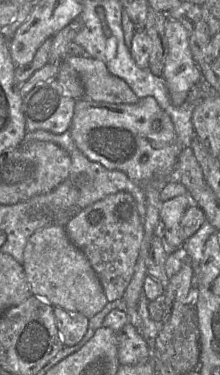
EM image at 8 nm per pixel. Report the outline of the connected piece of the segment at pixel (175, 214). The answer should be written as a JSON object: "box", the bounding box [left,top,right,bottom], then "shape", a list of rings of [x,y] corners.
{"box":[159,194,191,249],"shape":[[[188,194],[162,202],[159,216],[164,223],[165,236],[163,242],[168,249],[177,249],[183,246],[184,240],[180,236],[180,222],[191,203]]]}

